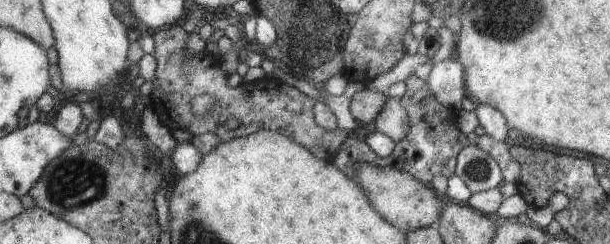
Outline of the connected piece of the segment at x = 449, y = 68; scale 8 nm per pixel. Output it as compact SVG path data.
M455 57L436 62L426 83L432 95L443 106L462 109L462 98L467 96L465 71Z

